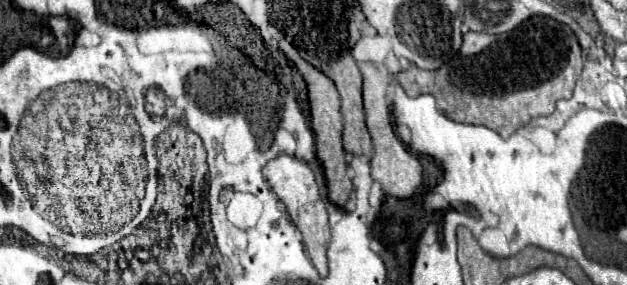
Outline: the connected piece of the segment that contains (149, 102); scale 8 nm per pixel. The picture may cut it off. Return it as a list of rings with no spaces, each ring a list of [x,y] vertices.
[[[150,87],[146,91],[146,111],[150,115],[164,115],[166,103],[164,103],[164,91],[160,87]]]

